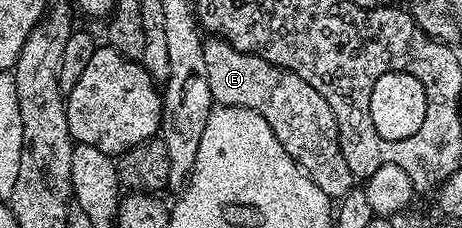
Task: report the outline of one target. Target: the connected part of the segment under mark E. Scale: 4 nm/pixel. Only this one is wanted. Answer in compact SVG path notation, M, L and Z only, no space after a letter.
M206 39L203 62L207 62L207 82L214 101L218 105L240 104L242 108L253 108L267 118L275 138L279 138L290 158L300 164L323 194L342 198L355 186L353 171L347 166L347 158L343 158L337 137L337 119L319 90L307 86L299 74L275 66L255 54L241 52L226 40Z

